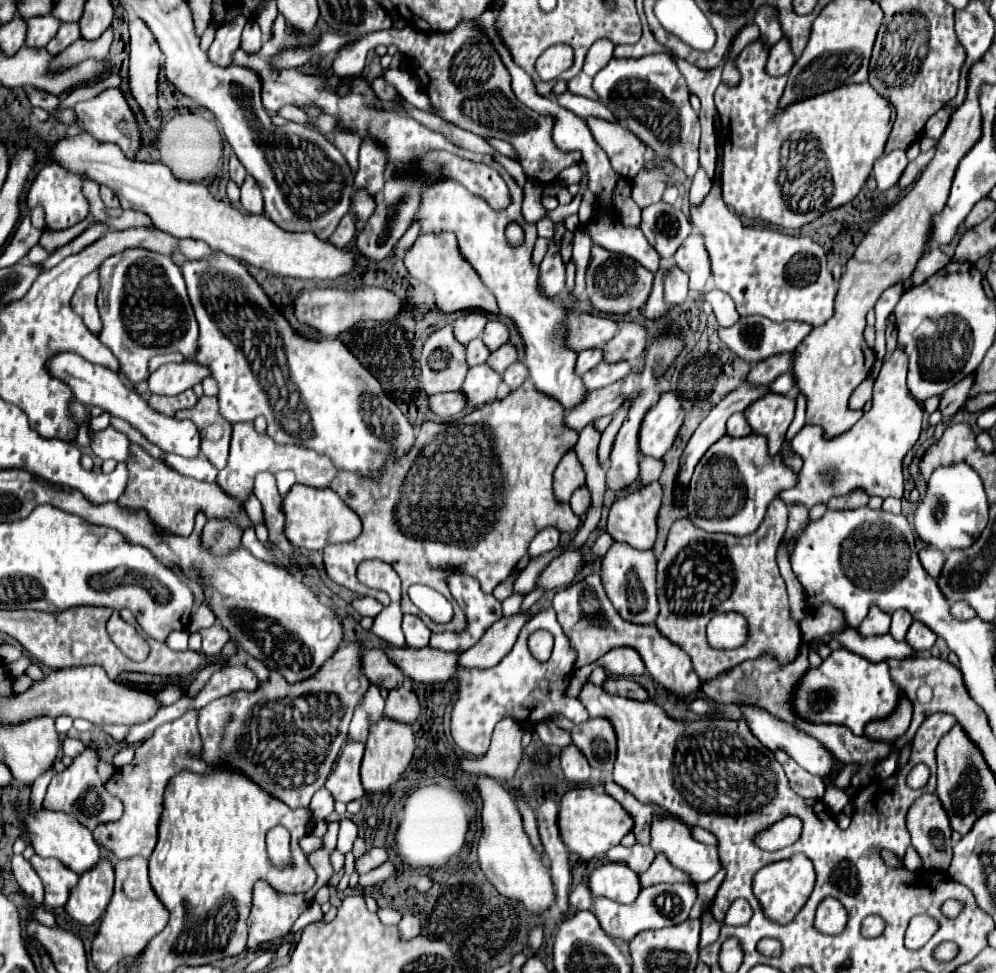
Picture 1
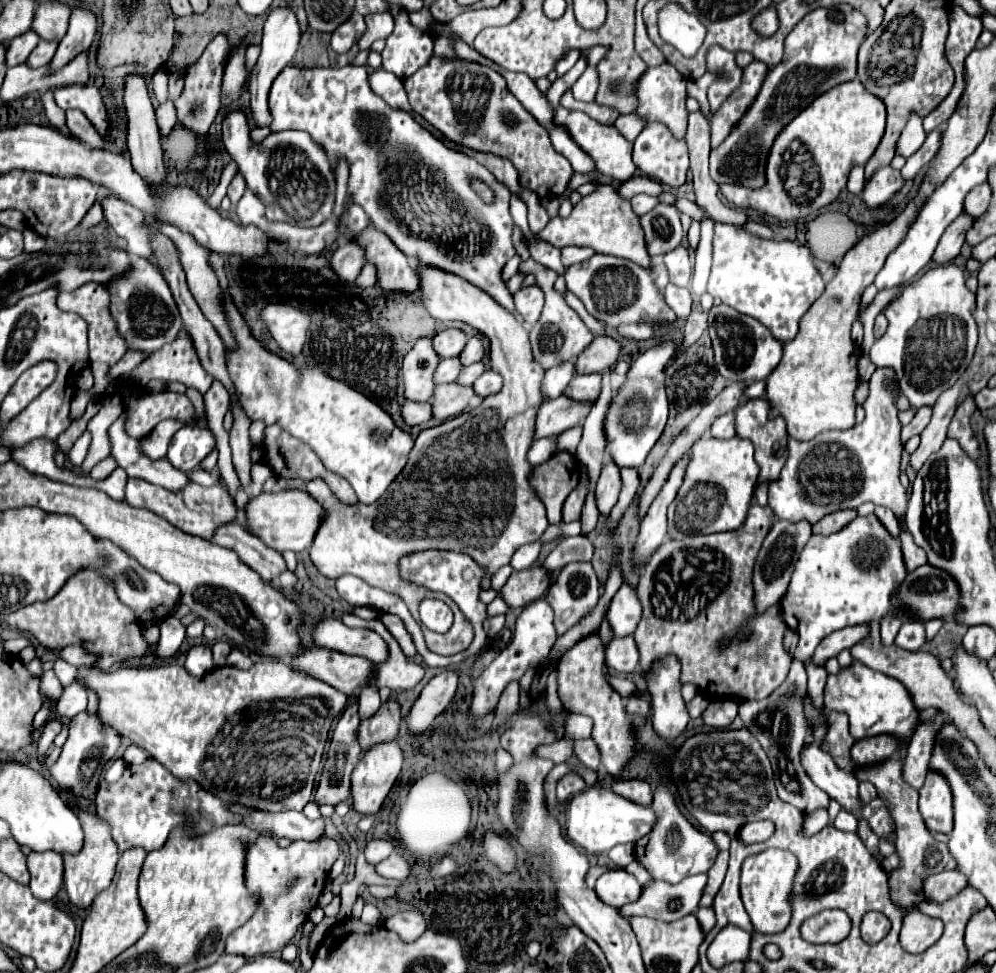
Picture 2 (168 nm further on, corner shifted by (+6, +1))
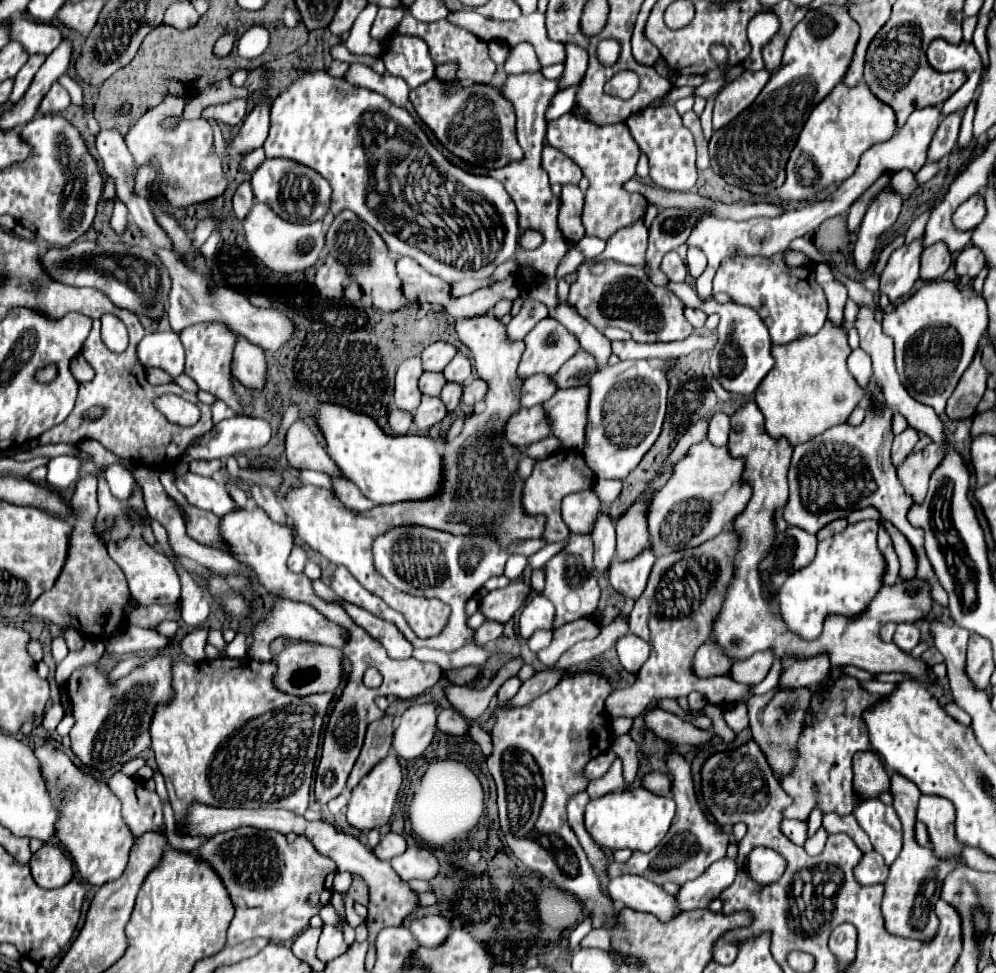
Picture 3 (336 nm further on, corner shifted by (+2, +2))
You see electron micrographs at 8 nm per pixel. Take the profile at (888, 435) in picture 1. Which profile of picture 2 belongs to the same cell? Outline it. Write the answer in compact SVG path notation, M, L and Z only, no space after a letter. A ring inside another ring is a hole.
M880 367L874 371L872 379L868 381L870 391L868 391L866 401L862 403L866 417L860 425L854 425L846 431L824 431L810 441L796 441L796 439L788 441L790 455L782 469L782 475L778 481L770 483L768 487L768 505L778 519L792 521L792 523L806 519L810 525L814 525L824 515L830 515L840 509L858 509L862 503L872 501L874 505L890 507L896 519L900 521L900 525L906 527L904 513L908 505L908 491L902 487L900 477L898 477L900 475L900 455L902 455L904 445L900 441L900 423L896 417L898 411L894 407L894 397L884 389L886 379L896 381L896 373L888 367Z

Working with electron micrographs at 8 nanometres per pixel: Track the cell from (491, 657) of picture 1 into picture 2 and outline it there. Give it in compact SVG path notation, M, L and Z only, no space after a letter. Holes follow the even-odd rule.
M444 671L442 675L436 675L432 681L426 683L420 697L404 715L404 723L414 737L422 735L432 725L432 721L448 707L456 693L456 683L458 683L456 671Z

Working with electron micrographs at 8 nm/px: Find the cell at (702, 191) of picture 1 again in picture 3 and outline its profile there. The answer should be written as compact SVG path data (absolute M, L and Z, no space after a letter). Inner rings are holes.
M690 248L686 264L688 264L690 276L698 278L704 272L704 268L706 268L706 254L702 250L698 250L698 248Z

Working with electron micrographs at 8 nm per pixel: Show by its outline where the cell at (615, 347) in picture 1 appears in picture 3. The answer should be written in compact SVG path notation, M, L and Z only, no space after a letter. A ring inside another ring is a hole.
M578 350L574 358L570 358L558 374L554 374L554 382L558 388L570 388L570 386L582 386L590 380L590 374L596 372L596 360L590 352Z

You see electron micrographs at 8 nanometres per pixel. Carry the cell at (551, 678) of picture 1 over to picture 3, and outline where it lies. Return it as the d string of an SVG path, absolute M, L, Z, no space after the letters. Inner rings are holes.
M536 594L524 606L524 610L520 614L518 630L524 640L530 640L530 636L536 630L554 630L554 604L546 596Z

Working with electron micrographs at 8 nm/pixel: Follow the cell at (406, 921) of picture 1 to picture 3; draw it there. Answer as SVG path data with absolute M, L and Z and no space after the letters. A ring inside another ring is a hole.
M438 914L416 918L416 920L412 920L412 924L408 928L420 946L438 946L444 942L446 934L450 932L448 920Z

